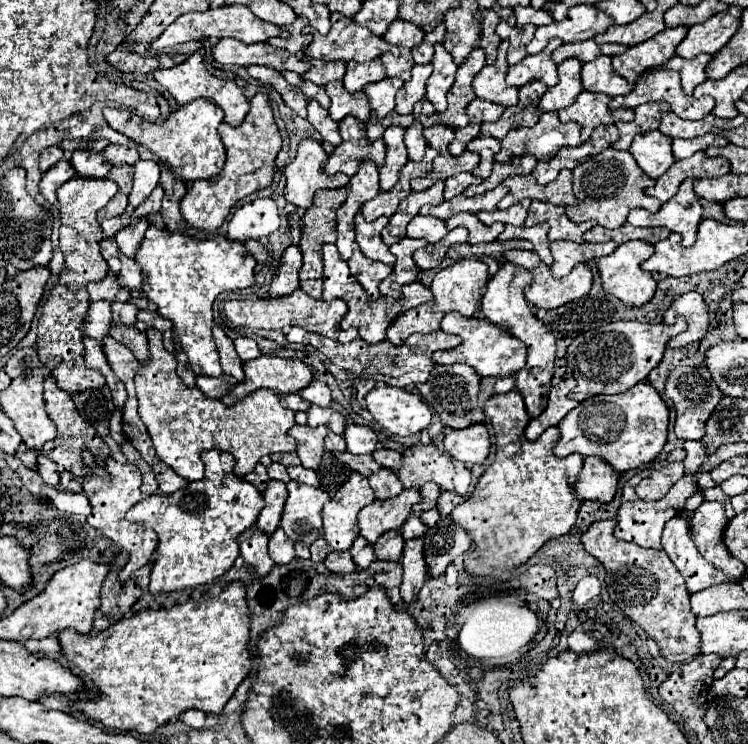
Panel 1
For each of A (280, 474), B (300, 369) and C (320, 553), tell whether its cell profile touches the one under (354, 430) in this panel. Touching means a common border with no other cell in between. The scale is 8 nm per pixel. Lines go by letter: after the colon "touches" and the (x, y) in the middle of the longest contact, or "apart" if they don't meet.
A: apart
B: apart
C: apart

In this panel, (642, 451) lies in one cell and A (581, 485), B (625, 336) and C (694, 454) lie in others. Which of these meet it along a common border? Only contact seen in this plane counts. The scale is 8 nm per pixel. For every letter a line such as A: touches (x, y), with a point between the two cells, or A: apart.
A: touches (605, 461)
B: touches (612, 393)
C: apart

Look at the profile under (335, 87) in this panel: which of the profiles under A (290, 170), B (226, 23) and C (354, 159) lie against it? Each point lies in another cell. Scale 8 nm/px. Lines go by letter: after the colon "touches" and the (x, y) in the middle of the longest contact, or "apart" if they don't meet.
A: apart
B: apart
C: touches (353, 116)

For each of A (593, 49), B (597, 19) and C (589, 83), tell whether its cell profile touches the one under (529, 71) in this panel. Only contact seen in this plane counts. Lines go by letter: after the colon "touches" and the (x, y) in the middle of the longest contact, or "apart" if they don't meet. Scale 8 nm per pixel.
A: touches (553, 60)
B: touches (538, 52)
C: apart

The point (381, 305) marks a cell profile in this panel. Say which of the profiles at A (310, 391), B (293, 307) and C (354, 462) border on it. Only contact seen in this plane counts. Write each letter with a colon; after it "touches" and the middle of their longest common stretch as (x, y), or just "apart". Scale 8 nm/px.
A: apart
B: touches (342, 300)
C: apart

